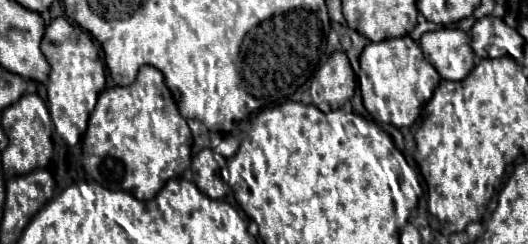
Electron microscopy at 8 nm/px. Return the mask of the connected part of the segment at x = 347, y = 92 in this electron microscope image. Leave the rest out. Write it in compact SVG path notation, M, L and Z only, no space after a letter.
M336 51L318 69L310 85L310 95L314 105L322 113L330 113L352 99L356 87L356 75L344 51Z

